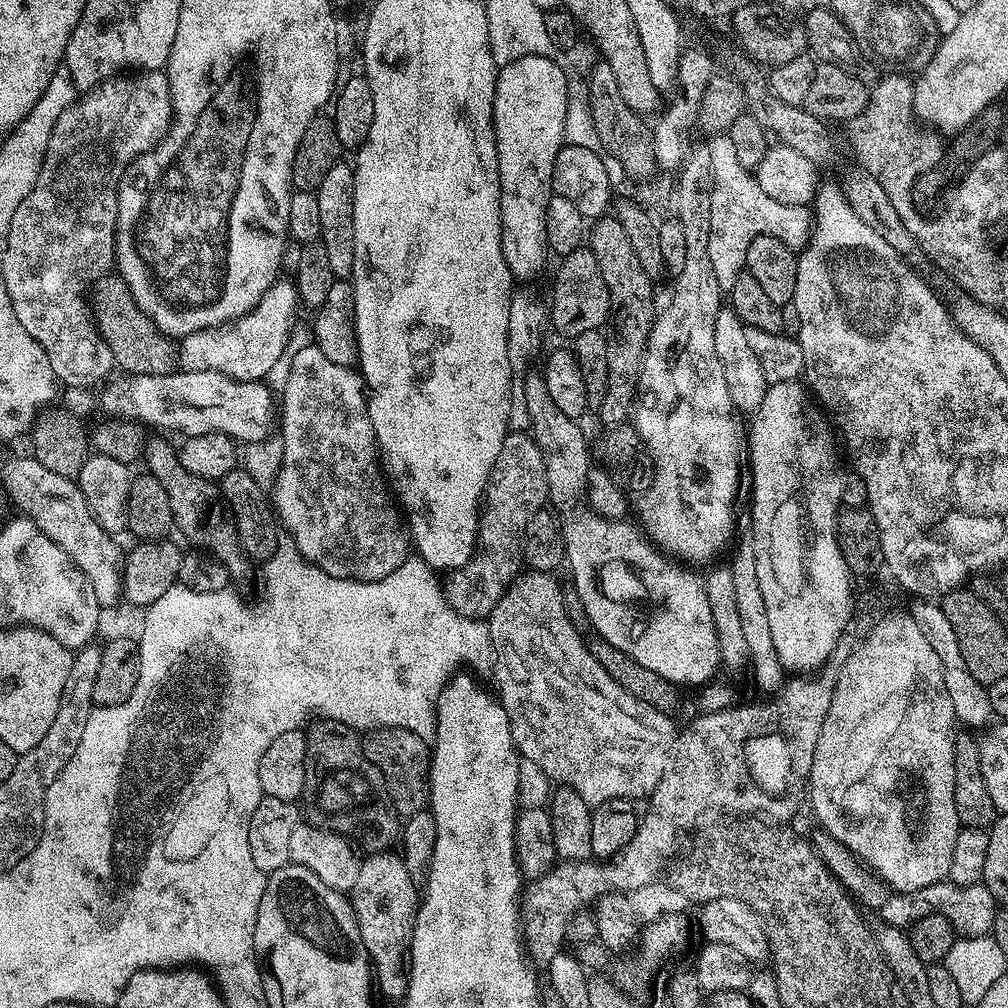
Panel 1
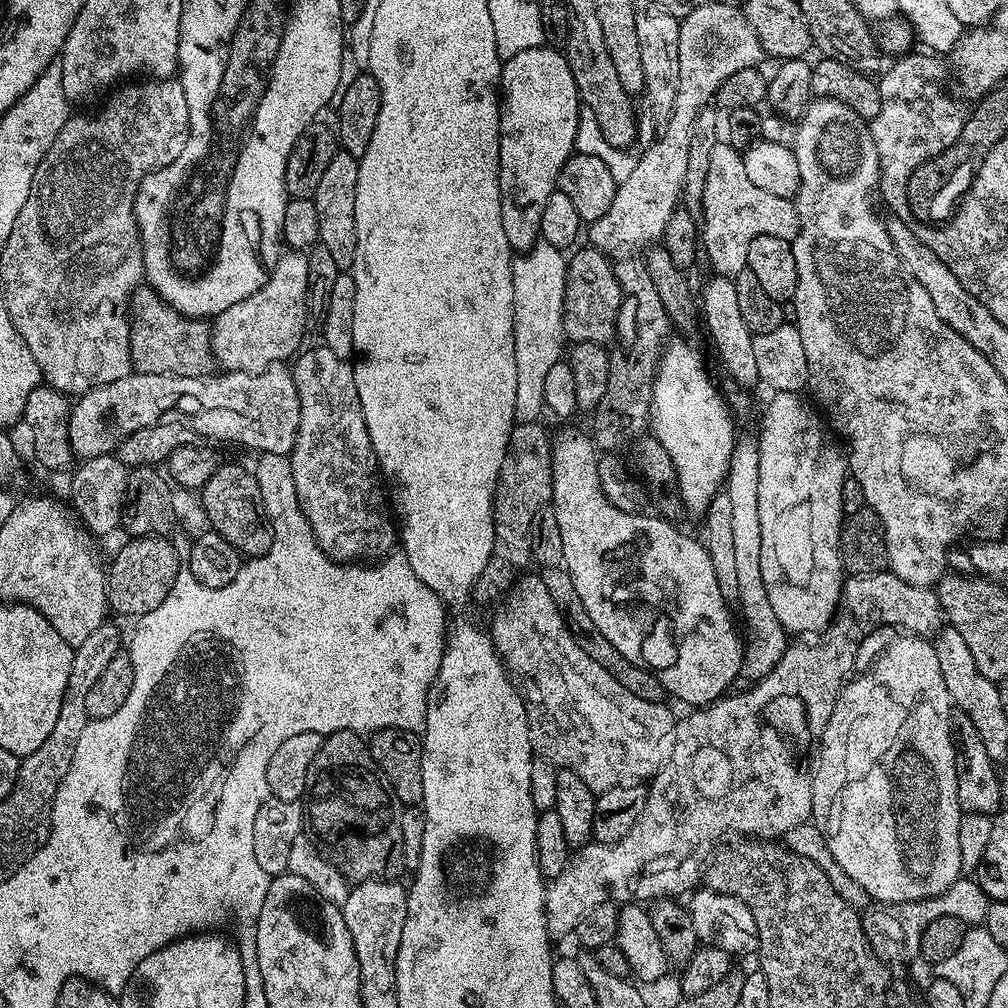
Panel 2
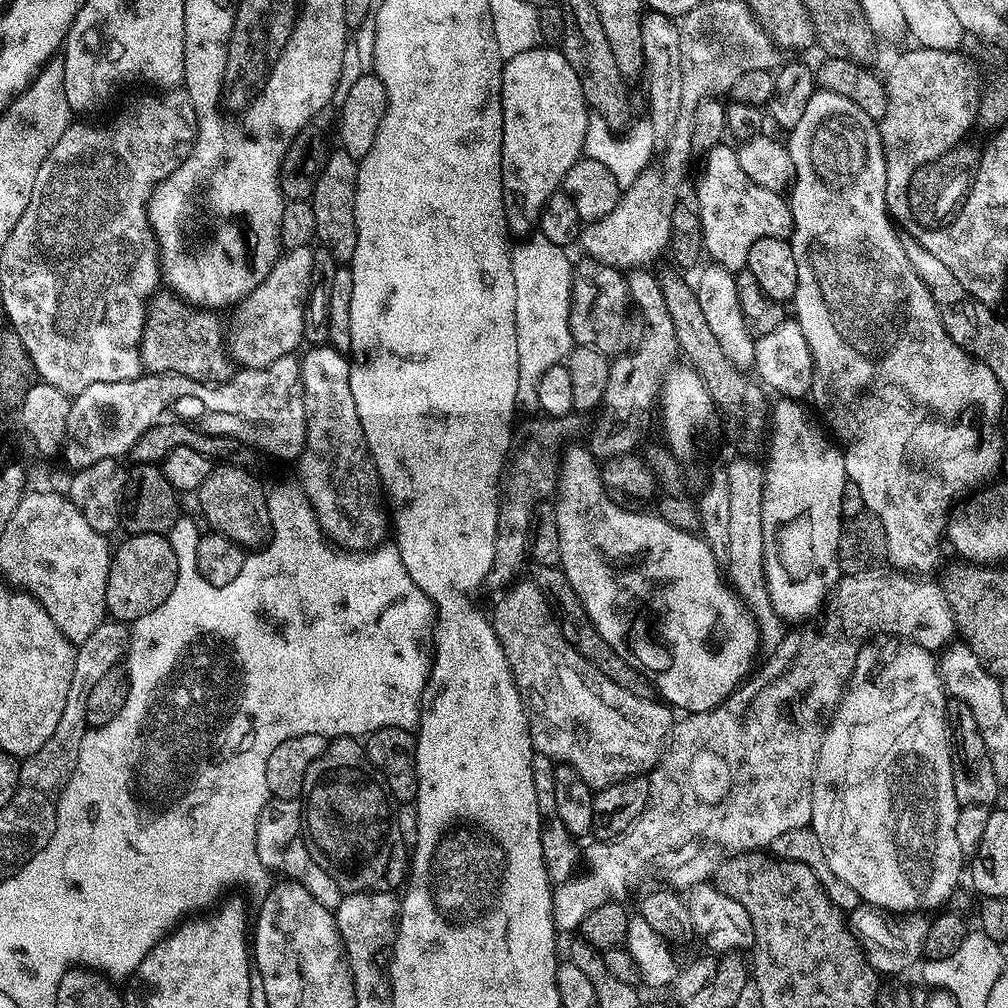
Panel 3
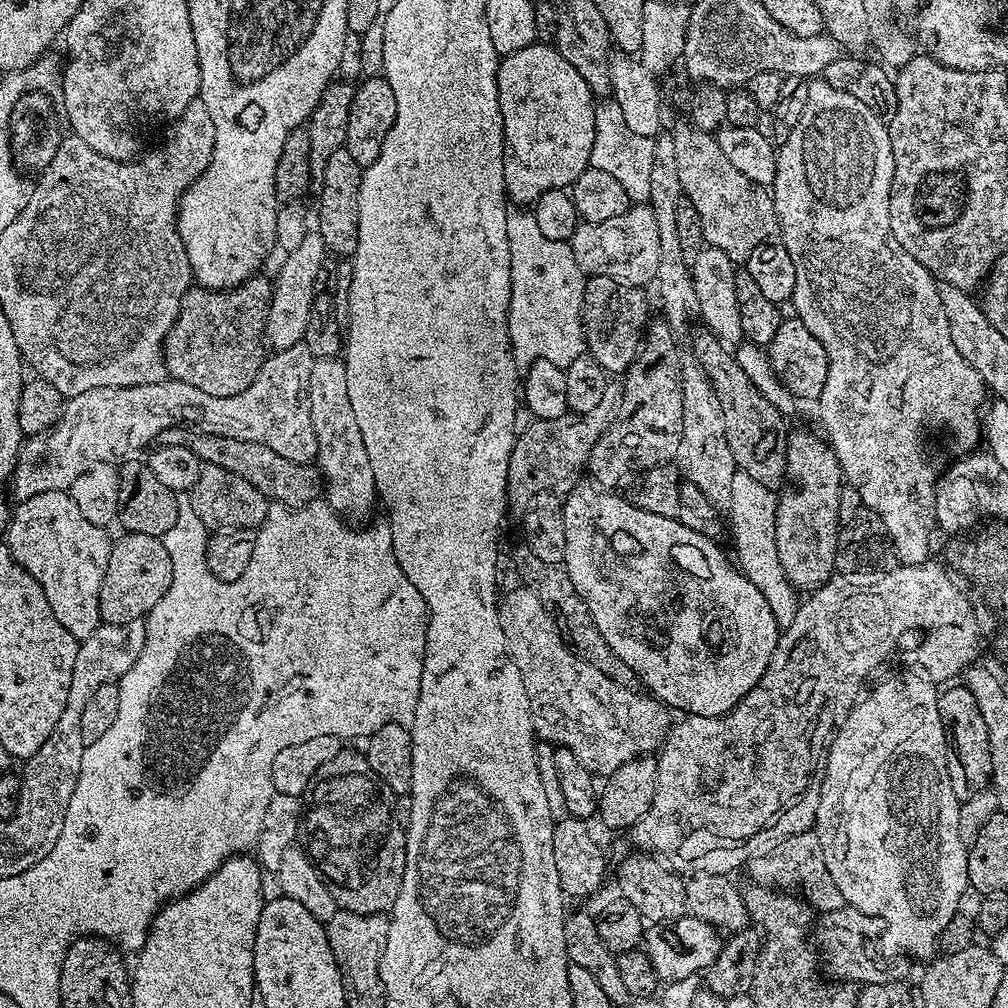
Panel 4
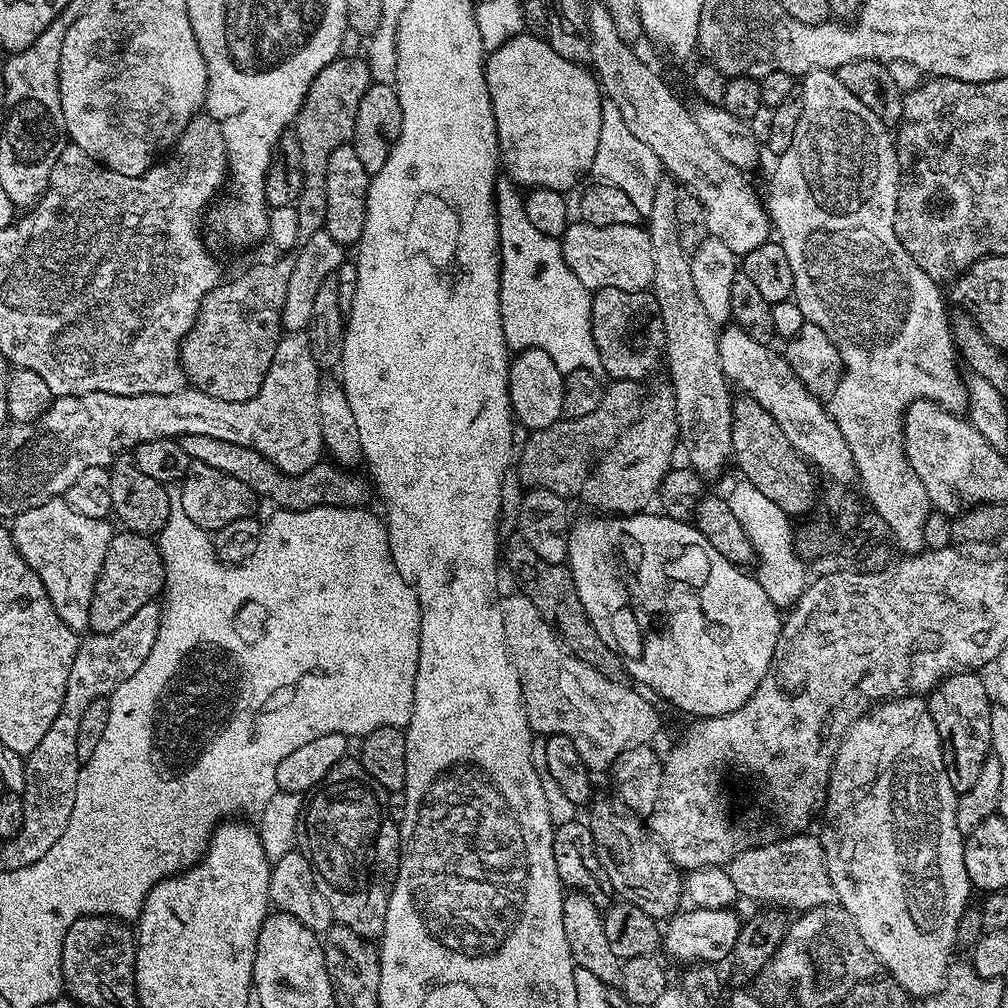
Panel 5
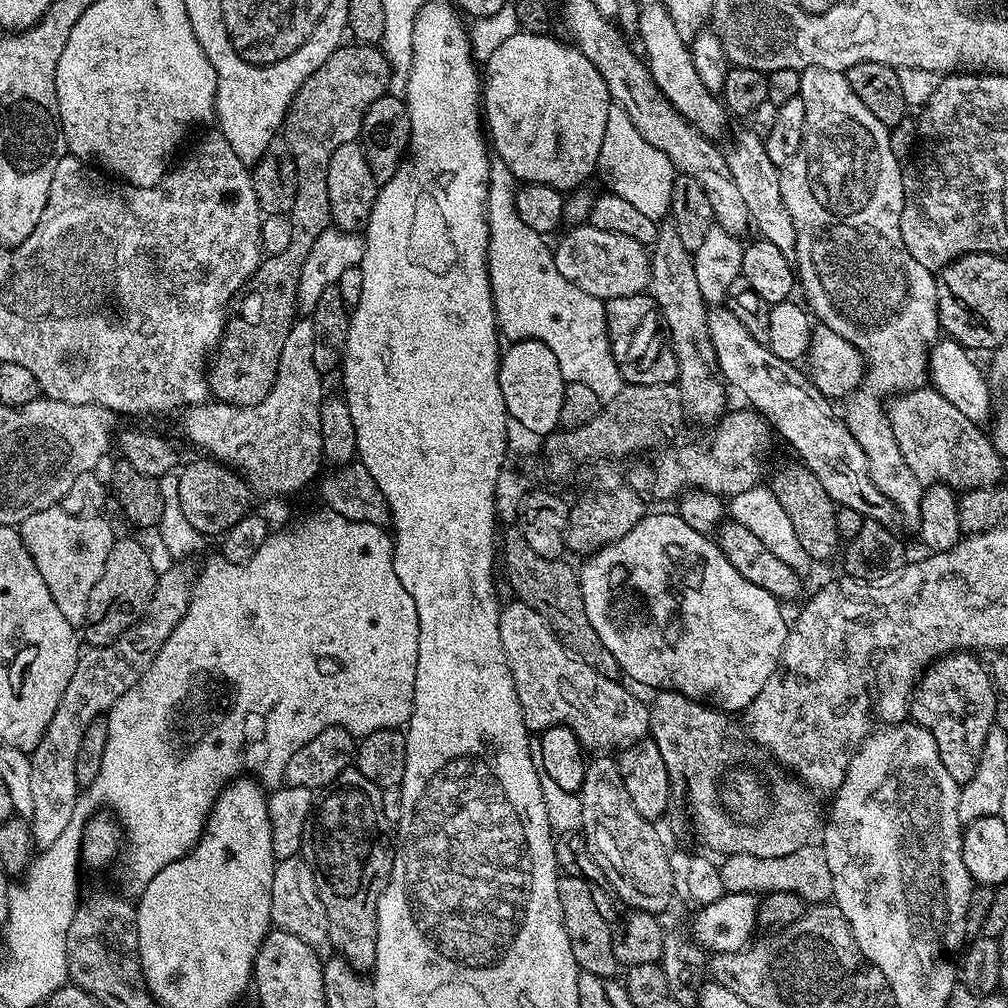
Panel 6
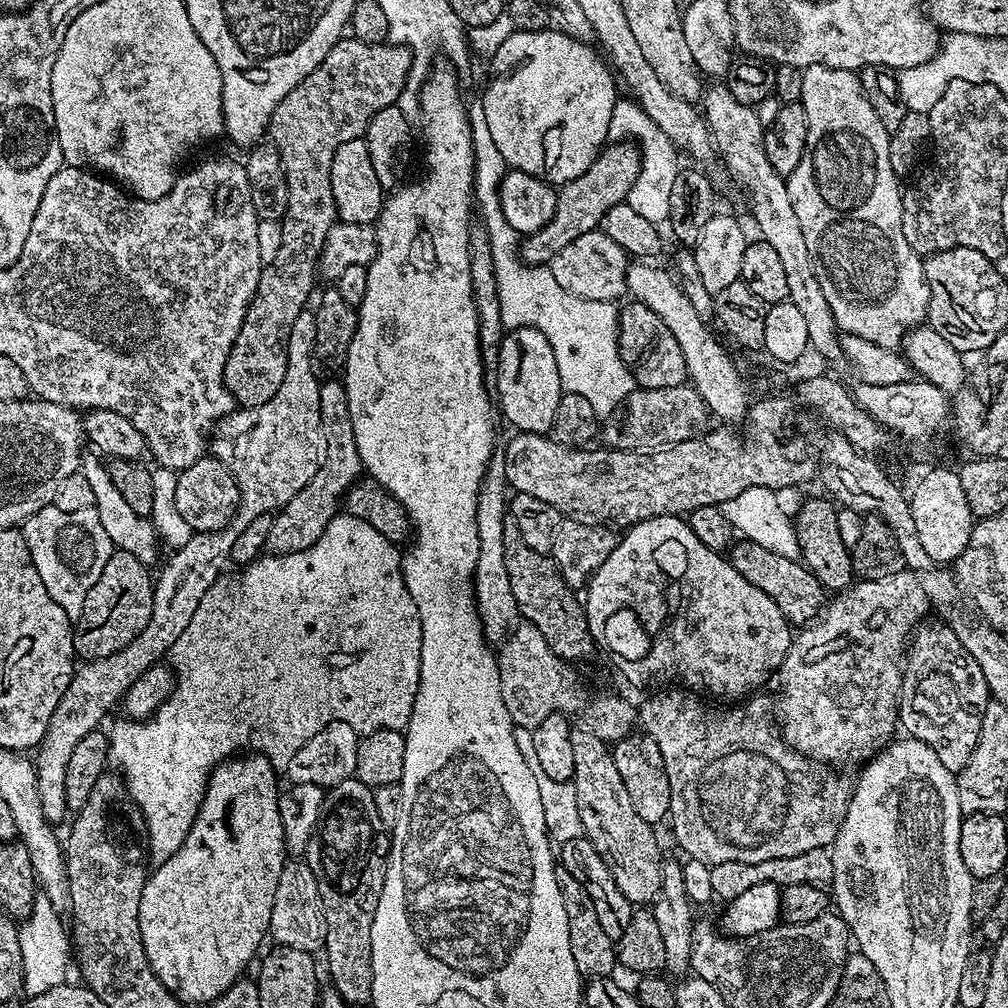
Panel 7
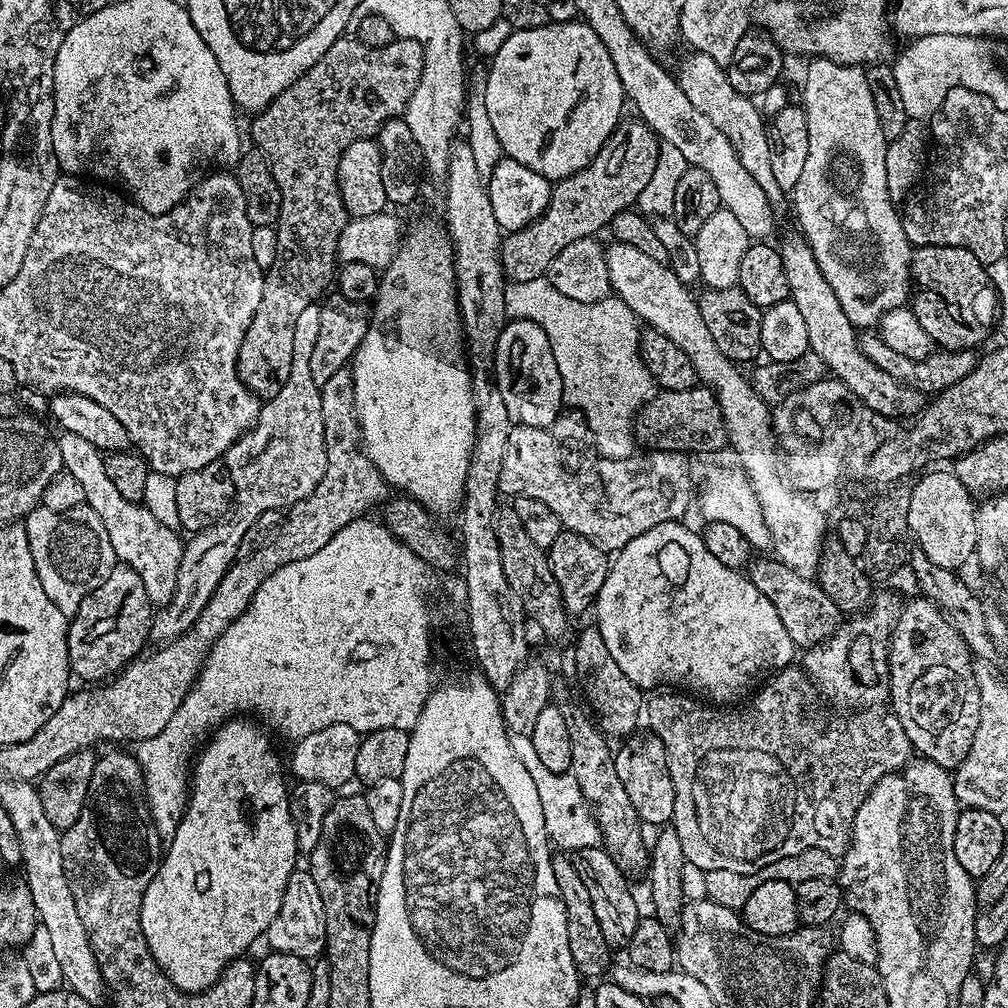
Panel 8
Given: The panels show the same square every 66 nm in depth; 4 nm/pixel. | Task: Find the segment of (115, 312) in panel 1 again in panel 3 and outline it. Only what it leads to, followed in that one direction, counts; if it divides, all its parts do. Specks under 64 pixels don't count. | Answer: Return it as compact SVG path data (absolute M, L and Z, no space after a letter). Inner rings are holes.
M175 299L168 300L164 308L151 313L144 337L140 340L140 361L149 373L172 372L191 380L203 380L209 385L223 384L234 375L234 361L226 343L226 328L220 325L215 311L181 303L176 308Z

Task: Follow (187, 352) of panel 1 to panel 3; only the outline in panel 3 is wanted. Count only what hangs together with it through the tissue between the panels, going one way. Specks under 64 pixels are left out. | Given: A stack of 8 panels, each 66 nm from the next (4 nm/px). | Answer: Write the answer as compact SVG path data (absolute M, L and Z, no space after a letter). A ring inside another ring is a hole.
M281 256L279 259L272 264L270 274L257 286L254 291L250 293L244 300L241 300L237 305L236 311L238 311L238 322L239 325L230 332L230 352L233 357L233 361L238 363L241 367L252 368L252 369L262 369L270 365L272 362L276 362L278 358L289 356L295 353L296 348L303 343L304 338L304 328L305 328L305 306L308 303L308 295L311 292L312 280L300 280L300 276L296 276L296 264L288 264L288 260L283 260Z

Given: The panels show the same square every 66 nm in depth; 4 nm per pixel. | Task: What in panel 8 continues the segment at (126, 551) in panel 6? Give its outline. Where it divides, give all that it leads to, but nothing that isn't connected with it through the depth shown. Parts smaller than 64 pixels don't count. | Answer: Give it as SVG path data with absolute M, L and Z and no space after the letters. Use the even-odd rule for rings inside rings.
M117 563L116 567L110 570L106 582L102 582L98 590L89 594L82 606L78 606L78 610L70 617L68 666L71 675L75 679L77 676L80 680L96 680L92 682L104 682L115 677L145 651L144 643L149 643L153 619L154 605L146 598L146 586L142 586L142 578L138 578L138 574L129 564Z

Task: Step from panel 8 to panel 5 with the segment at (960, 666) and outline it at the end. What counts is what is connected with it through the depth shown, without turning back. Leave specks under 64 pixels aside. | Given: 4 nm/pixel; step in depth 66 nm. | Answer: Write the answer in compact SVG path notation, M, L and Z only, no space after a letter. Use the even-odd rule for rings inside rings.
M961 670L947 676L927 693L930 718L940 731L940 744L944 748L944 769L950 778L950 786L957 794L970 790L982 774L982 766L992 751L990 742L990 714L994 701L988 697L984 680L972 670Z

